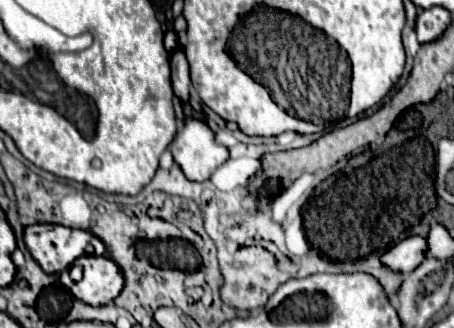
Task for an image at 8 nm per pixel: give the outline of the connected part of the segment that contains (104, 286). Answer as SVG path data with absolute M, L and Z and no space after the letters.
M81 256L77 264L83 268L83 278L79 282L67 278L69 270L63 270L59 280L71 290L75 298L89 306L109 304L123 288L123 272L119 266L105 256Z

